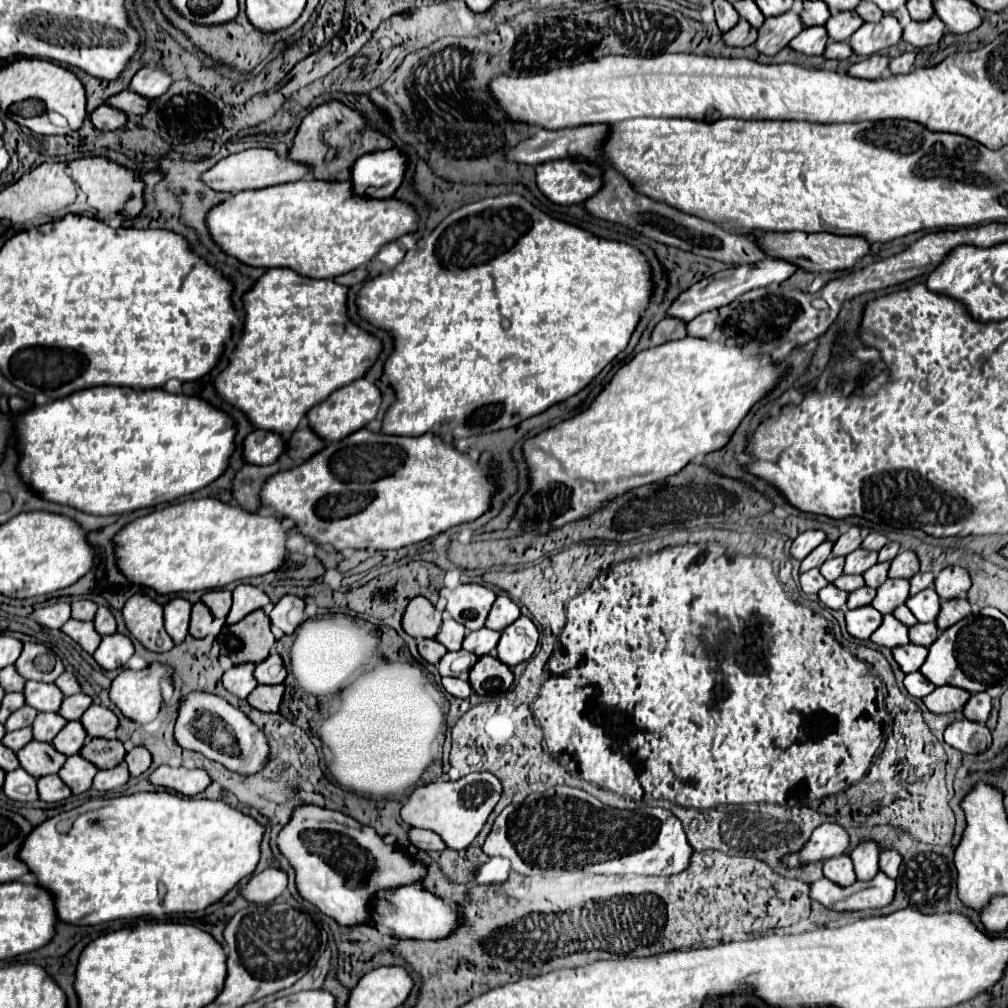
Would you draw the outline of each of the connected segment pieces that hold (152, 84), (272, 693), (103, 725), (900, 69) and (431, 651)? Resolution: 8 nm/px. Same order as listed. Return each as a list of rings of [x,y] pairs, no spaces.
[[[143,67],[135,73],[131,81],[131,91],[145,97],[161,97],[173,85],[173,77],[165,69]]]
[[[279,683],[279,685],[257,685],[247,701],[251,707],[259,709],[259,711],[269,711],[269,713],[277,713],[279,711],[279,703],[281,703],[281,697],[285,693],[285,685]]]
[[[91,705],[89,711],[85,711],[85,715],[81,717],[81,723],[91,737],[105,737],[119,727],[117,715],[101,705]]]
[[[903,53],[895,59],[889,61],[889,73],[891,75],[901,75],[901,73],[907,73],[913,65],[913,59],[915,59],[915,53]]]
[[[419,639],[419,653],[423,659],[427,659],[429,663],[439,663],[439,659],[447,653],[445,645],[441,645],[437,639]]]

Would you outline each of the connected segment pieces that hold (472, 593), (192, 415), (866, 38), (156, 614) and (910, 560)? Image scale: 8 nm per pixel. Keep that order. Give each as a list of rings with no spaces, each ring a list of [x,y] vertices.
[[[459,585],[455,589],[443,589],[447,597],[447,611],[469,631],[481,629],[489,615],[489,609],[495,601],[495,591],[483,585]]]
[[[91,387],[91,389],[81,389],[65,399],[57,399],[49,405],[43,407],[33,407],[33,411],[19,415],[15,419],[17,423],[17,449],[21,453],[21,463],[19,463],[19,475],[21,479],[25,479],[25,483],[29,483],[29,487],[33,487],[33,491],[37,491],[37,495],[41,495],[43,499],[61,503],[61,505],[71,505],[79,511],[85,513],[93,513],[93,515],[121,515],[121,513],[131,513],[135,509],[143,509],[143,507],[155,507],[161,503],[169,503],[177,497],[195,493],[203,487],[207,487],[209,483],[213,483],[215,479],[219,479],[227,467],[229,467],[229,459],[235,451],[235,435],[237,435],[237,427],[235,421],[221,409],[213,407],[209,401],[203,401],[199,397],[185,397],[185,395],[175,395],[175,393],[167,393],[163,389],[129,389],[129,387]]]
[[[885,15],[877,23],[865,23],[859,31],[851,35],[847,43],[857,55],[869,57],[885,47],[897,45],[901,35],[903,35],[903,27],[899,25],[899,21],[893,15]]]
[[[137,593],[129,597],[123,607],[123,617],[129,633],[139,639],[149,651],[161,653],[173,649],[173,639],[165,633],[163,625],[163,605],[159,605],[149,595]]]
[[[903,551],[891,561],[889,577],[895,575],[893,579],[911,579],[911,577],[901,577],[901,575],[915,575],[919,573],[919,559],[913,551]]]

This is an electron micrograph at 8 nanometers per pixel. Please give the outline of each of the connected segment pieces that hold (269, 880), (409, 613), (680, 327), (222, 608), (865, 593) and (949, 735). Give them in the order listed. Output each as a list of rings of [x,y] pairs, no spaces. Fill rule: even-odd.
[[[265,869],[253,875],[253,879],[241,889],[243,897],[253,903],[271,903],[287,889],[289,877],[281,869]]]
[[[415,597],[407,605],[403,629],[411,637],[435,637],[441,627],[441,611],[425,597]]]
[[[667,317],[663,319],[651,333],[651,343],[653,345],[663,345],[667,341],[673,341],[673,339],[681,339],[687,335],[687,323],[677,319],[677,317]]]
[[[215,589],[215,591],[207,591],[203,593],[203,599],[201,599],[209,611],[215,615],[215,617],[227,617],[229,609],[231,609],[231,591],[227,589]]]
[[[865,585],[865,587],[849,593],[847,607],[849,609],[857,609],[857,607],[863,607],[863,605],[869,605],[873,601],[873,597],[875,597],[875,589],[871,589],[871,587]]]
[[[961,719],[951,723],[945,729],[945,741],[959,749],[961,753],[979,755],[985,753],[991,747],[991,731],[985,727],[985,723],[973,723],[969,719]]]

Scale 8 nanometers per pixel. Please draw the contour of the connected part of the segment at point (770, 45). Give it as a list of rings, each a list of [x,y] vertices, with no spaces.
[[[787,11],[777,17],[767,17],[759,29],[757,49],[765,55],[775,55],[783,47],[787,47],[789,41],[795,39],[803,27],[805,25],[801,23],[801,17],[795,11]]]

